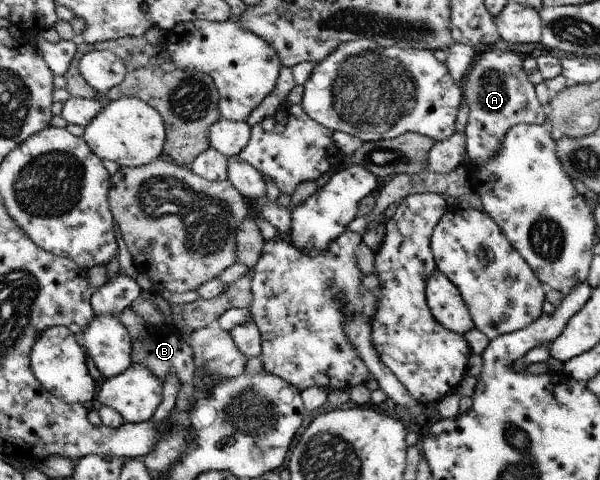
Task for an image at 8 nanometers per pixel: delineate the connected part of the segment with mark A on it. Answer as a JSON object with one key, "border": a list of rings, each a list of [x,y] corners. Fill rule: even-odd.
{"border":[[[486,50],[468,68],[462,88],[469,107],[465,130],[465,148],[474,166],[488,162],[498,150],[506,132],[516,124],[542,125],[546,120],[544,106],[538,100],[535,85],[526,76],[524,61],[514,52]]]}

